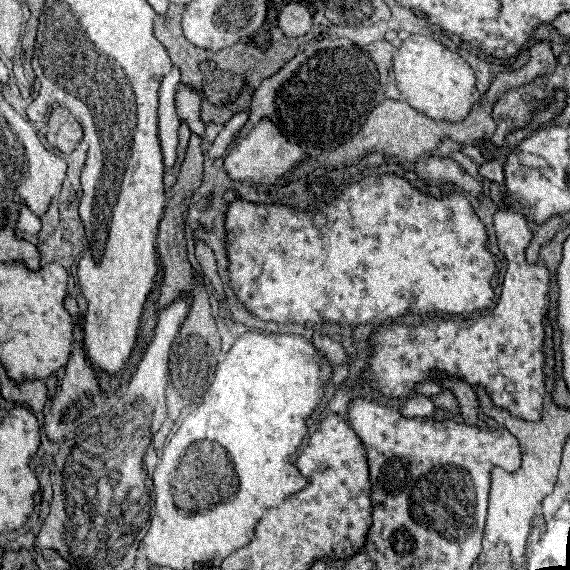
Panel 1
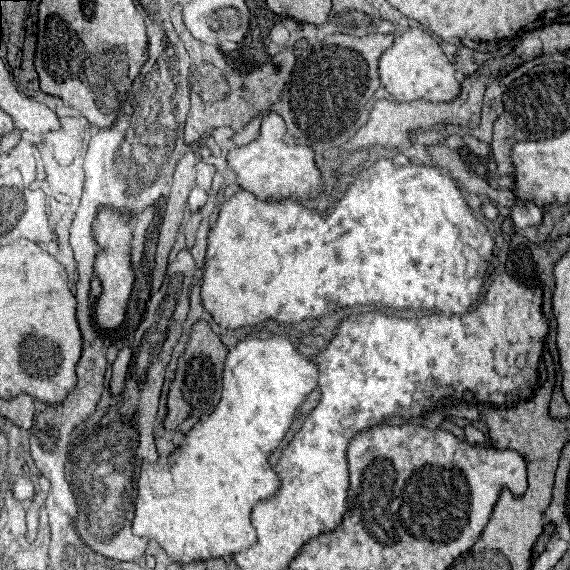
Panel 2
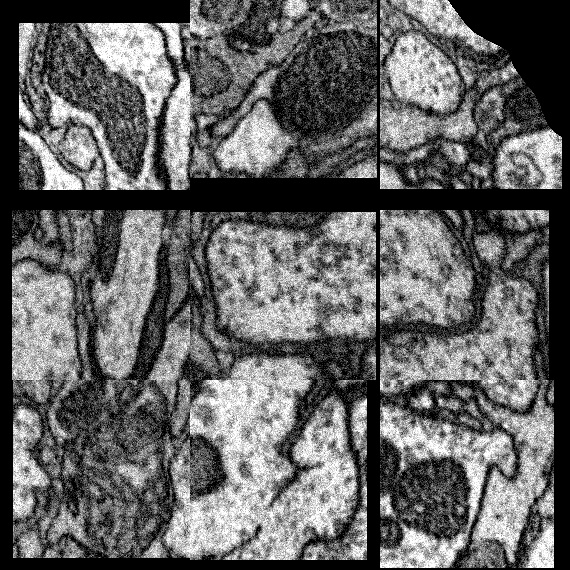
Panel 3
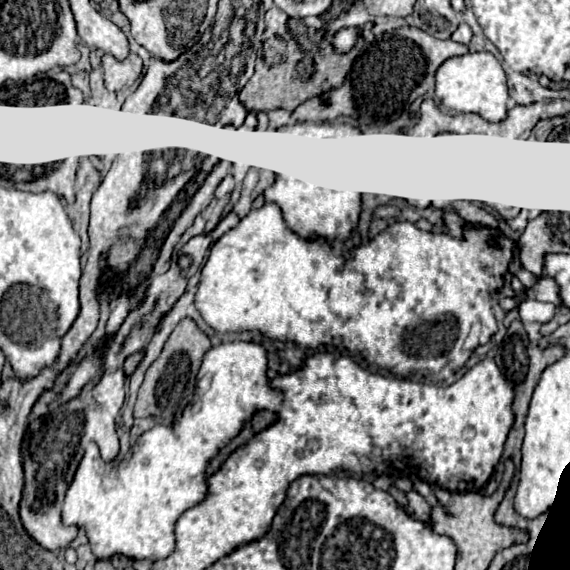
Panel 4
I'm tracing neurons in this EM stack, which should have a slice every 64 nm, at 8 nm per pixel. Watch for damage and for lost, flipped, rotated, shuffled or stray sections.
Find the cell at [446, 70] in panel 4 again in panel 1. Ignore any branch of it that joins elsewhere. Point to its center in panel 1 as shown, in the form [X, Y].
[431, 78]

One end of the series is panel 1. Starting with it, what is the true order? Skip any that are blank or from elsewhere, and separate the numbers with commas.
1, 3, 2, 4

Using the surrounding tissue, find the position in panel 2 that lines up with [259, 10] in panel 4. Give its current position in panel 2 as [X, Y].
[179, 42]

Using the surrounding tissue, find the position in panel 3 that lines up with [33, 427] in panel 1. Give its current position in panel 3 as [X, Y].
[42, 418]

